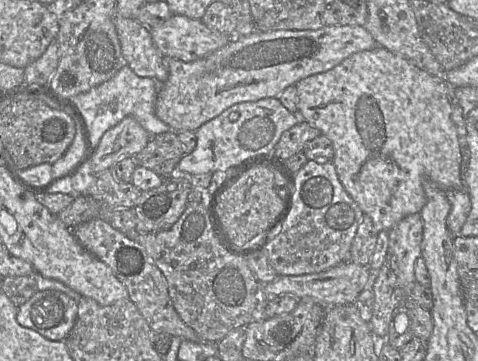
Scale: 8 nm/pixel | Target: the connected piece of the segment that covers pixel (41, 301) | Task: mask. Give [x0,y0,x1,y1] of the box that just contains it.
[16,290,78,341]

